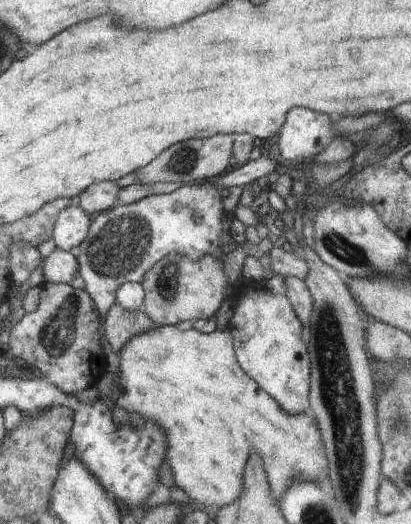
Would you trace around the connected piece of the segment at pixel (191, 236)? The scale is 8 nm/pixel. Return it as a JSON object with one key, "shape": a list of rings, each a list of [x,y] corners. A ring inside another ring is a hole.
{"shape":[[[207,182],[200,185],[198,185],[197,183],[182,185],[182,187],[174,190],[170,194],[151,195],[130,204],[126,204],[123,202],[118,203],[111,209],[108,209],[107,211],[101,212],[99,215],[94,216],[91,225],[89,226],[88,236],[86,237],[86,240],[84,240],[84,242],[82,242],[82,244],[80,244],[80,246],[76,248],[75,251],[76,258],[78,258],[79,261],[79,272],[77,275],[82,277],[82,280],[84,280],[84,289],[89,295],[91,295],[92,299],[95,299],[96,306],[100,307],[100,314],[105,316],[107,312],[111,309],[111,306],[116,304],[116,293],[118,293],[120,286],[126,284],[127,282],[142,282],[144,276],[146,276],[146,274],[150,272],[151,268],[156,264],[156,262],[162,260],[170,253],[180,253],[184,256],[187,256],[190,260],[194,262],[202,260],[208,255],[212,255],[214,258],[217,259],[224,258],[225,253],[222,252],[222,246],[220,246],[220,240],[222,240],[222,234],[224,234],[224,222],[222,222],[222,218],[224,218],[224,208],[222,208],[222,198],[220,198],[220,192],[218,192],[218,188],[214,188],[212,184]]]}

